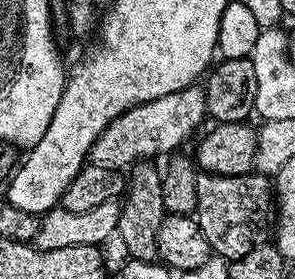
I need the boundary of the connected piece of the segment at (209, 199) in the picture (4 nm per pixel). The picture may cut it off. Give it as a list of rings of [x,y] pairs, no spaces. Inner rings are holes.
[[[265,174],[247,176],[198,175],[199,200],[195,219],[201,236],[207,238],[214,255],[232,262],[249,254],[255,246],[266,241],[271,228],[271,213],[275,208],[275,188]]]

